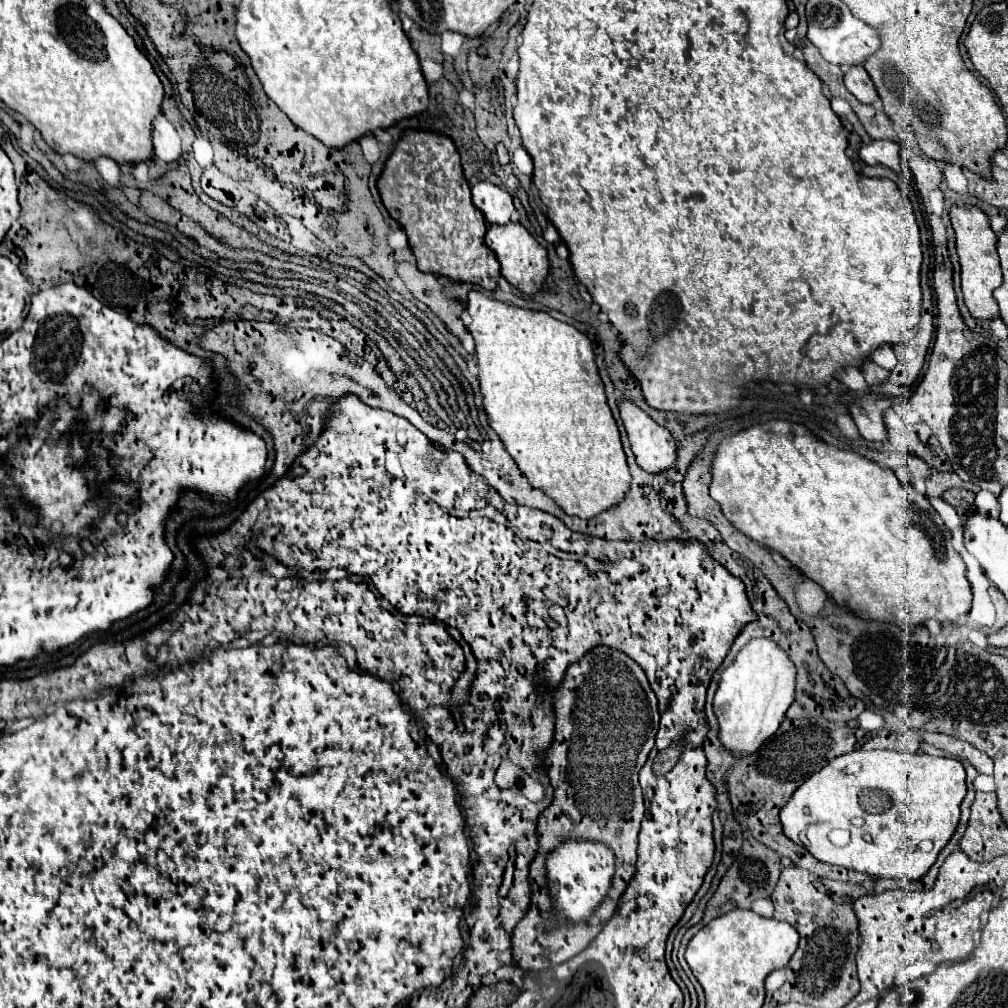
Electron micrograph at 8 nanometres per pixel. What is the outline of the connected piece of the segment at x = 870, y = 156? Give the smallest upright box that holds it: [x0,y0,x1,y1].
[857,140,903,174]

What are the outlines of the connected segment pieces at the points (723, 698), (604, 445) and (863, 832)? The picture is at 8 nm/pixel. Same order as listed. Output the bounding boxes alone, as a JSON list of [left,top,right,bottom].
[[713,638,795,754],[469,292,631,520],[781,750,967,880]]

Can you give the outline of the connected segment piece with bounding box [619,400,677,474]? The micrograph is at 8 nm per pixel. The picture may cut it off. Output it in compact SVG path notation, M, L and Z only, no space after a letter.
M623 400L619 410L637 466L649 474L659 474L675 466L677 442L671 432L665 426L659 426L651 416L647 416L629 400Z

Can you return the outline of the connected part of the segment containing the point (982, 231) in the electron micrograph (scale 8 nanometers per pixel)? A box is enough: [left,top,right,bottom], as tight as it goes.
[949,206,1001,320]

